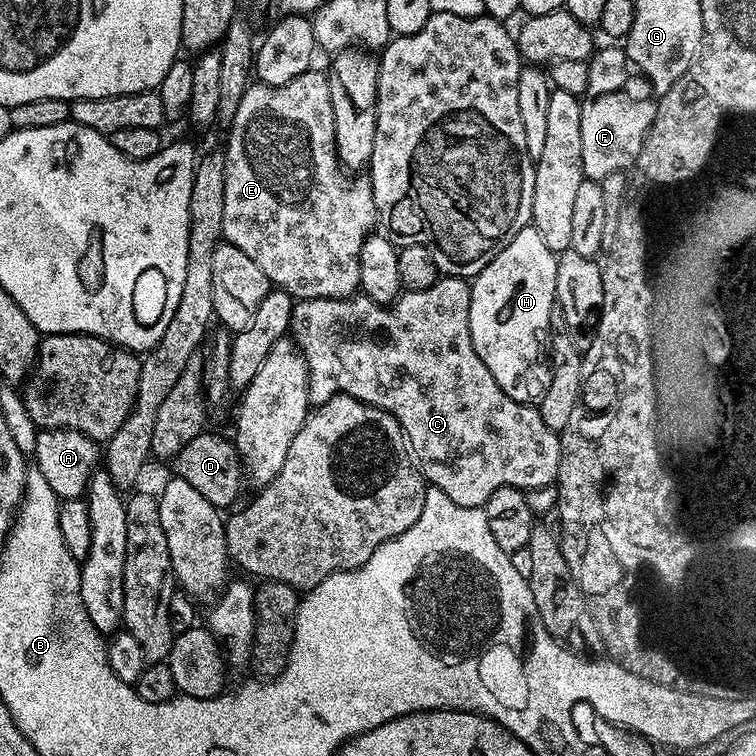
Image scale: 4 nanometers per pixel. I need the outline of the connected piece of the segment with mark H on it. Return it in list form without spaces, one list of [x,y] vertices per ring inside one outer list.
[[[529,226],[514,234],[512,241],[471,281],[472,345],[503,392],[517,391],[520,375],[539,358],[540,347],[545,347],[549,339],[548,323],[556,304],[557,259],[557,253],[542,242],[542,234]]]

